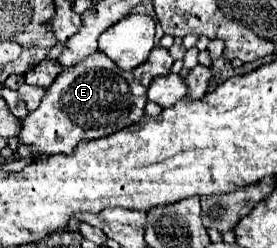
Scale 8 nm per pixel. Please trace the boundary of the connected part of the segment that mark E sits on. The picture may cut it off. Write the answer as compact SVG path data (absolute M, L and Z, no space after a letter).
M156 46L150 52L150 58L130 72L118 68L100 50L80 60L76 66L64 68L46 90L42 104L24 118L16 156L30 160L32 156L50 156L58 152L72 154L80 140L102 138L138 122L148 102L146 92L150 82L154 76L170 74L172 62L168 50Z

